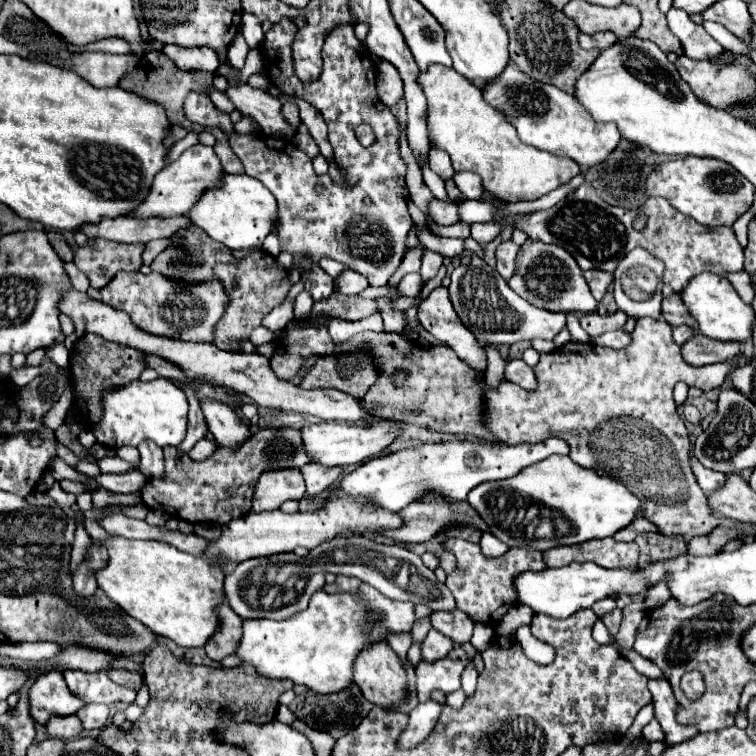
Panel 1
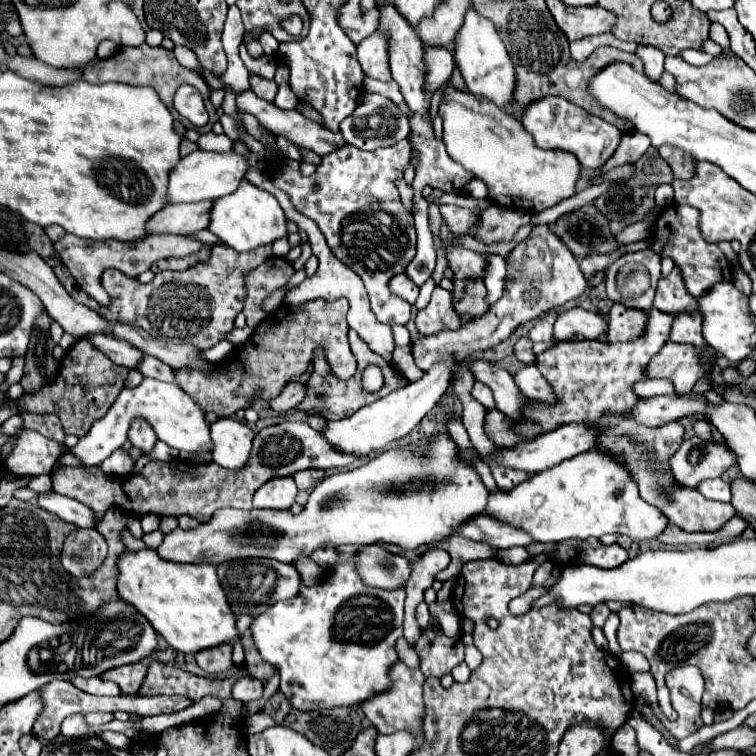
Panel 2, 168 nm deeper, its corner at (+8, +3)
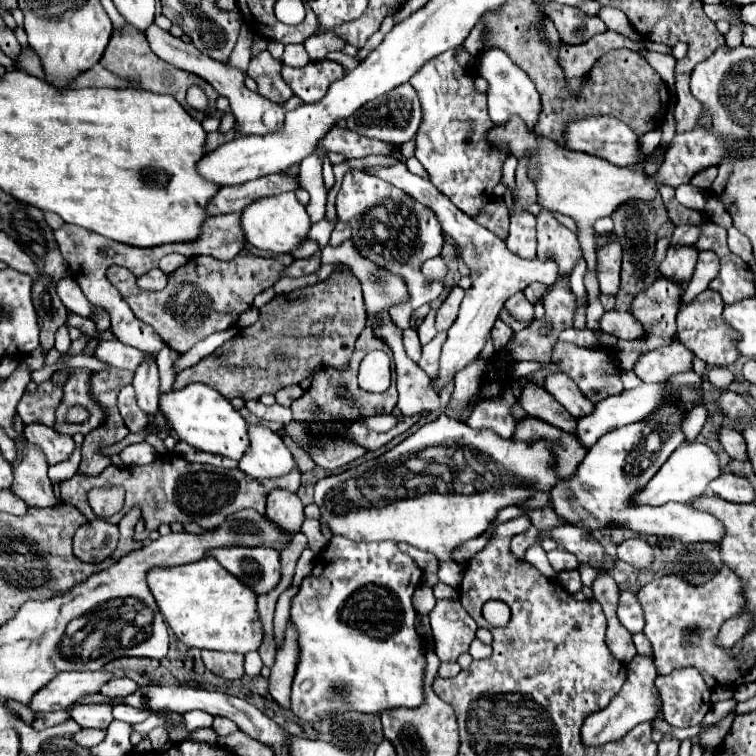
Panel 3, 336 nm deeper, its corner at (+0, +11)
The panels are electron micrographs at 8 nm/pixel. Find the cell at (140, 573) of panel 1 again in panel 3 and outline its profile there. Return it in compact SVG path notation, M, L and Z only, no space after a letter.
M214 557L178 567L152 567L146 579L160 613L184 645L236 653L248 653L260 647L262 625L256 613L256 595Z

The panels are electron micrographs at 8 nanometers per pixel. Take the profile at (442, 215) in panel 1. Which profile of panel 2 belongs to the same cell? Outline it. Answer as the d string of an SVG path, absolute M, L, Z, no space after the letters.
M442 205L440 213L446 219L446 223L450 225L450 229L456 231L458 235L472 235L472 229L476 229L476 225L480 223L480 219L474 211L462 209L456 205Z

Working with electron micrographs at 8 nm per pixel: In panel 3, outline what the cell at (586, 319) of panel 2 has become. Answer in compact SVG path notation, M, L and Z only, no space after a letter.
M606 311L602 317L600 317L600 329L610 333L610 335L616 335L620 339L634 339L634 337L640 337L642 329L640 329L640 323L626 311Z

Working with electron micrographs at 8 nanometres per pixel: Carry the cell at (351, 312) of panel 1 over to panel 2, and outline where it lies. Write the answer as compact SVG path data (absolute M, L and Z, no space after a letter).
M314 299L308 303L302 303L298 307L288 307L286 303L282 307L278 307L276 311L272 311L250 335L250 339L244 345L238 345L236 349L232 349L232 353L222 359L222 363L216 365L216 373L214 375L206 375L200 373L202 381L192 381L192 369L178 369L176 371L176 383L190 393L196 403L204 409L204 411L214 411L218 417L232 417L238 409L248 409L250 405L254 405L254 401L260 397L264 401L274 399L282 387L292 381L294 377L300 377L302 373L306 373L310 361L314 359L314 351L318 347L324 349L326 361L328 361L331 373L338 379L350 379L356 371L356 359L348 347L348 325L346 325L346 313L348 313L348 301L344 299L336 299L336 301L324 301L324 299Z

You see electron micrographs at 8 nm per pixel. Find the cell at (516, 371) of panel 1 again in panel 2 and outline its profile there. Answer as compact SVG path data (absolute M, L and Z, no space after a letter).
M526 365L522 367L516 375L514 375L516 385L520 387L520 391L532 401L542 401L546 405L556 405L556 395L552 393L552 387L548 385L548 381L542 377L542 373L538 371L536 365Z

